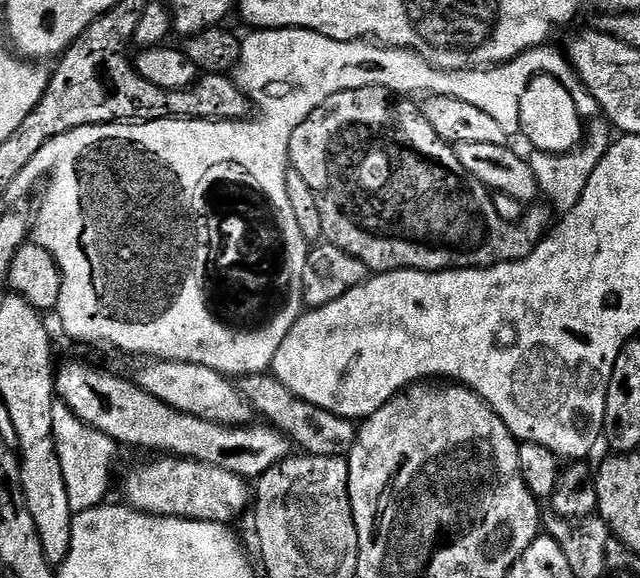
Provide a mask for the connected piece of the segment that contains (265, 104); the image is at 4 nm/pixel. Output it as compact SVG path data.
M302 27L254 29L249 33L251 34L250 36L245 36L241 40L242 52L239 55L237 66L232 71L232 78L238 84L239 89L250 98L251 104L257 108L257 111L259 107L258 116L256 116L256 111L253 117L247 117L245 119L165 119L164 121L148 121L147 123L141 121L131 121L128 123L89 123L78 129L72 129L63 135L52 137L36 153L36 157L32 157L32 161L28 161L28 165L24 165L24 169L18 174L17 186L19 188L30 187L37 179L42 179L45 175L50 175L50 184L46 187L46 196L43 197L42 208L38 211L38 223L36 219L36 231L39 231L39 235L36 235L36 242L44 249L48 249L48 253L52 253L52 257L62 274L62 288L60 289L60 301L56 308L56 315L62 318L62 327L72 338L79 339L82 343L107 343L108 346L115 347L116 350L123 351L126 355L150 355L146 357L154 361L171 359L177 363L208 365L208 369L218 371L227 377L260 375L269 372L276 357L276 349L280 349L280 345L284 341L284 337L288 337L292 325L296 325L296 321L304 314L301 306L298 306L299 308L294 306L294 301L288 297L286 290L272 289L272 255L274 255L274 245L265 245L262 239L238 239L238 235L230 235L230 231L218 231L218 235L214 235L212 226L210 226L210 239L201 243L198 235L186 235L186 231L182 231L182 227L170 227L170 219L166 219L166 215L162 215L162 211L166 211L166 195L178 195L178 199L174 199L174 203L178 203L178 211L182 211L182 207L186 207L186 211L194 211L194 190L198 185L199 176L202 176L203 171L206 171L206 168L210 167L216 155L240 155L242 161L262 163L262 177L260 179L265 188L269 190L270 198L274 200L275 207L278 207L281 223L280 233L284 237L284 243L292 249L301 248L300 250L303 250L306 242L303 234L300 233L300 225L297 224L293 206L289 202L287 189L292 133L316 108L322 105L324 101L328 101L328 97L332 97L340 91L351 91L352 89L362 89L364 87L386 87L388 90L393 91L395 95L403 97L418 97L414 95L426 95L422 97L447 95L453 99L468 101L468 105L476 105L476 109L484 109L484 113L488 113L488 117L493 117L500 125L500 129L504 129L506 136L514 137L514 134L517 136L520 131L518 106L520 105L520 97L526 88L526 84L534 76L544 74L552 76L553 79L560 80L570 90L572 101L576 105L576 109L583 120L590 121L599 114L596 97L592 97L592 93L588 93L585 85L578 80L578 74L574 72L573 67L570 65L570 60L566 58L565 54L559 48L557 51L556 48L550 47L551 45L531 47L523 51L521 55L516 55L513 59L501 65L494 65L489 69L478 69L482 71L477 71L477 69L468 71L440 71L434 64L429 63L427 59L423 59L416 51L411 51L405 47L387 47L377 41L367 41L365 38L353 39L352 41L336 41L335 39L324 37L315 31L306 31Z

